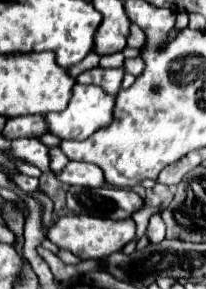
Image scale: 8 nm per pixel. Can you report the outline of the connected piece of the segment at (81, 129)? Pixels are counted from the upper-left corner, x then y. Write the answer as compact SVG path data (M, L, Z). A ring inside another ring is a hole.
M74 86L74 94L66 110L46 116L50 132L62 140L86 140L96 130L110 126L114 96L100 86Z

